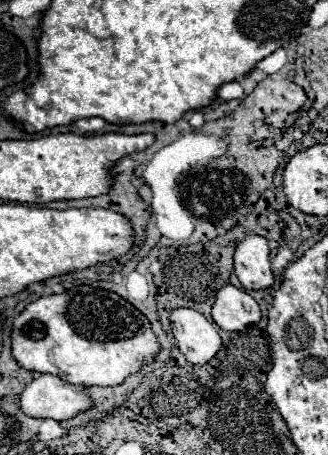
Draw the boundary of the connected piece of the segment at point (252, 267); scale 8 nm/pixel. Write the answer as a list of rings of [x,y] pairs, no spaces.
[[[246,236],[234,252],[234,272],[246,290],[260,290],[274,284],[268,240],[262,236]]]

